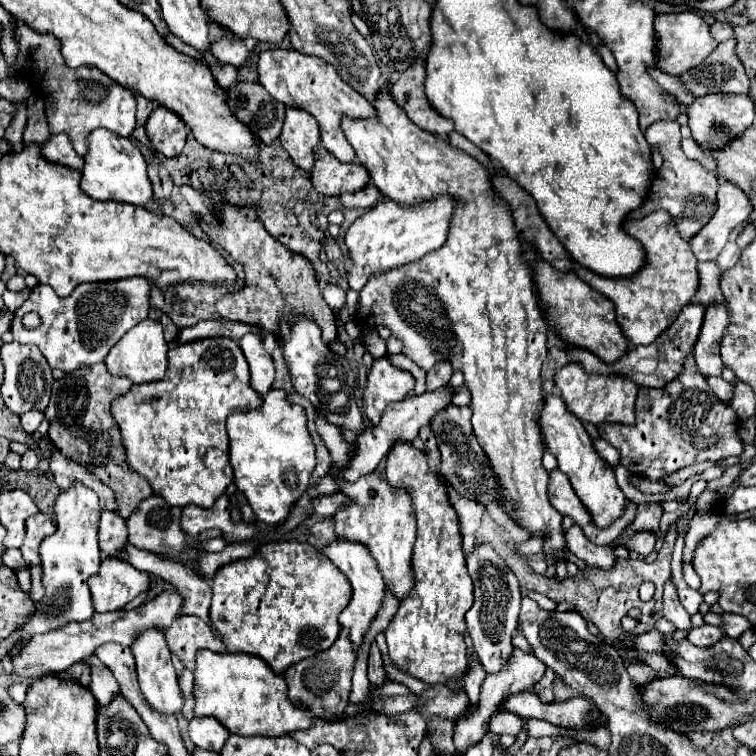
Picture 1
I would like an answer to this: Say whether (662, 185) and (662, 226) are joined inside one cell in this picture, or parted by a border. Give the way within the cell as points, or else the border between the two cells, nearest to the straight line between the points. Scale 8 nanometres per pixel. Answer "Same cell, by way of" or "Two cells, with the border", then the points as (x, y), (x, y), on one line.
Two cells, with the border (627, 218), (639, 219), (643, 218), (643, 216), (648, 216), (649, 214), (656, 212), (657, 210), (664, 210), (667, 211), (674, 220)

